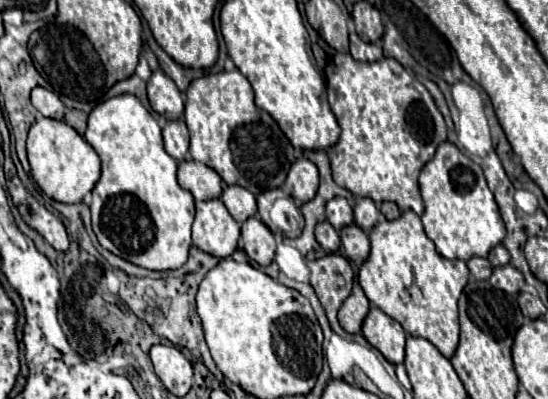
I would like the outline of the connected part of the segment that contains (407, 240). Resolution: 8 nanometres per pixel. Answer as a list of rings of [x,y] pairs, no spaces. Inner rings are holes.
[[[412,210],[402,212],[398,220],[380,216],[380,222],[368,236],[372,250],[358,274],[358,282],[368,300],[400,322],[406,334],[430,340],[446,358],[452,358],[460,334],[458,298],[470,276],[466,262],[442,258]]]

